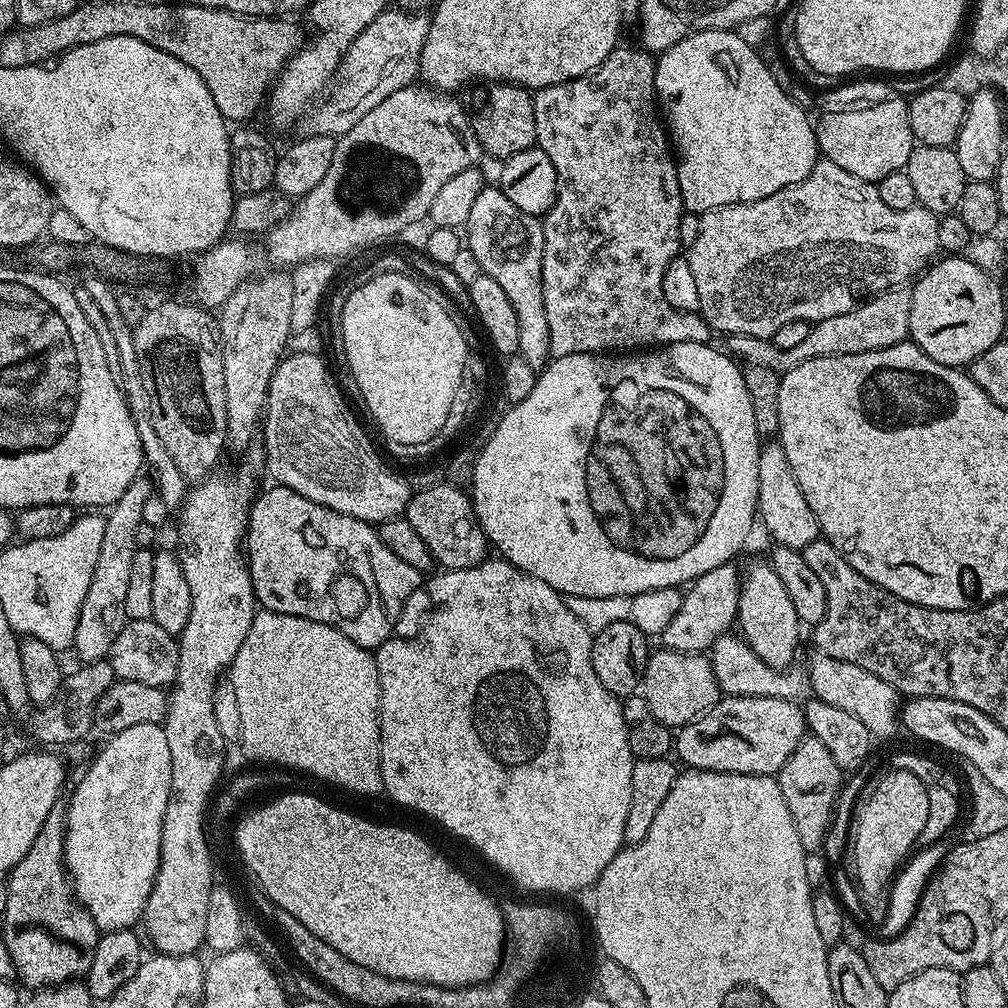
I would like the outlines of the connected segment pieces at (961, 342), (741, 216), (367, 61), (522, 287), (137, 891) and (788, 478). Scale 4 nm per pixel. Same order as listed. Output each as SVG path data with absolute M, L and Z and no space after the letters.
M945 255L940 259L915 281L916 288L911 289L908 335L911 343L934 358L934 362L963 369L971 366L978 354L986 354L990 346L999 344L1005 335L1004 292L992 281L991 271L978 267L963 255Z
M823 158L817 159L816 165L810 170L810 174L794 186L774 190L774 194L770 194L766 198L758 198L749 204L718 206L709 212L699 213L699 217L698 238L686 252L686 258L690 262L690 271L694 274L694 283L698 285L699 313L704 317L704 321L708 323L713 333L729 336L750 334L751 336L771 338L778 330L778 326L782 326L786 322L798 322L799 320L815 322L834 318L838 314L846 314L857 304L873 296L907 285L904 283L908 279L911 281L913 278L919 277L929 267L933 257L940 252L938 246L940 217L935 212L919 206L910 210L890 210L890 206L886 206L886 202L882 202L873 181L854 178L854 174L842 170L842 166L834 166L834 162Z
M392 6L378 14L378 18L374 18L374 22L370 22L354 40L342 58L330 91L299 121L300 136L342 137L354 130L378 102L390 98L394 90L409 87L419 77L429 17L420 10L397 8Z
M486 186L474 201L466 225L466 247L478 258L483 275L494 278L502 286L514 314L518 317L518 355L530 366L543 369L550 357L546 302L542 299L542 258L544 257L544 225L530 214L522 214L499 186Z
M143 724L142 726L130 726L130 730L109 735L104 744L104 749L92 760L92 765L84 772L84 777L72 792L72 801L66 804L66 823L64 826L64 866L68 870L72 890L76 894L85 910L94 918L97 928L101 933L132 928L143 917L144 907L150 898L152 883L158 870L160 861L160 847L162 846L162 818L166 814L166 802L170 798L170 745L166 742L166 734L163 727L158 724Z
M768 442L760 449L758 458L758 498L756 499L758 515L766 521L773 541L781 548L803 549L810 542L821 539L818 518L814 518L814 510L810 510L810 502L802 495L802 486L794 478L794 470L790 470L790 462L786 462L786 450L779 442Z

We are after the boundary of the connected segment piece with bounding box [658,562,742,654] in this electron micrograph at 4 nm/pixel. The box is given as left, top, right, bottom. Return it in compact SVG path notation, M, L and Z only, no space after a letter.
M729 562L702 574L692 581L684 592L682 606L678 606L678 614L666 626L664 633L658 637L659 643L666 648L673 648L676 652L707 653L713 642L719 636L725 635L728 628L737 623L738 598L740 597L741 569L735 563Z

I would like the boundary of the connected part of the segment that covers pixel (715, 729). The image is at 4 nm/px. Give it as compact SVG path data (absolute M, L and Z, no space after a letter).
M725 695L709 712L675 733L674 756L688 770L775 777L804 739L804 710L796 700Z

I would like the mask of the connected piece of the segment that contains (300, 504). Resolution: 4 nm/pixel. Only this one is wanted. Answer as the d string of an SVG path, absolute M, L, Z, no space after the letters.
M271 487L253 499L246 529L246 563L252 574L259 607L269 612L322 622L346 634L350 642L369 650L393 639L395 632L392 631L404 612L404 603L419 588L421 591L421 572L402 562L402 558L382 542L379 531L367 520L350 518L350 514L310 502L310 498L289 488Z

